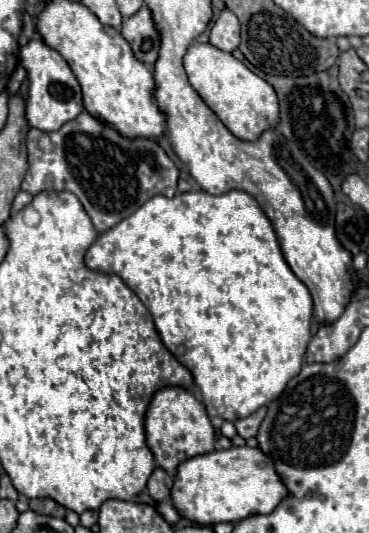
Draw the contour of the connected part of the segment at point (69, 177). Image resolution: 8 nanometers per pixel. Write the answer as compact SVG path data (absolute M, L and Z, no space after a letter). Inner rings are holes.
M87 111L65 123L59 131L47 133L47 137L53 143L53 149L41 149L41 131L29 129L29 171L21 189L31 195L47 189L71 191L83 203L99 233L135 213L153 195L173 197L177 191L179 171L157 141L125 139L113 127L97 121Z

